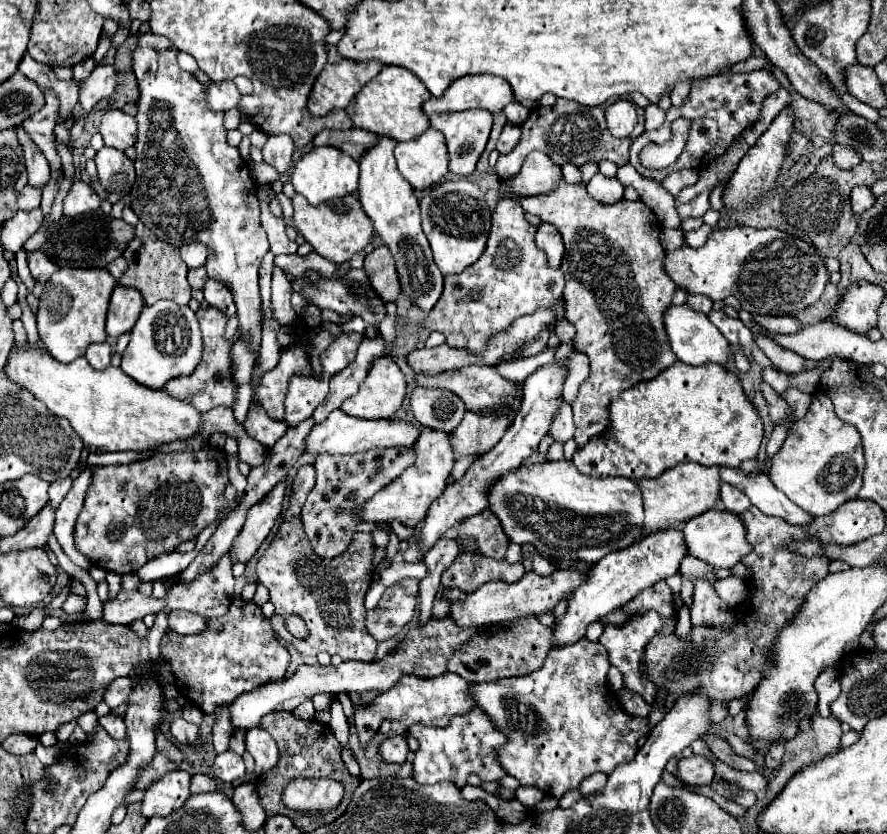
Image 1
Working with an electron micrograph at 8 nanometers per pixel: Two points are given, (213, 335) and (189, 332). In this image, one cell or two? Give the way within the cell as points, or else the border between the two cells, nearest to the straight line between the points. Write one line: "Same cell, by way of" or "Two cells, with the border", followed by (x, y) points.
Two cells, with the border (162, 388), (170, 379), (192, 375), (202, 360), (203, 335), (195, 313)

